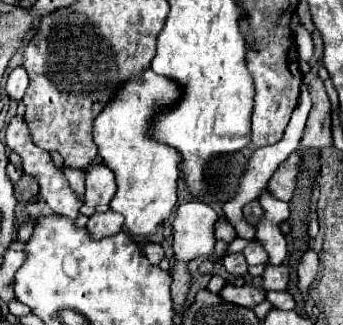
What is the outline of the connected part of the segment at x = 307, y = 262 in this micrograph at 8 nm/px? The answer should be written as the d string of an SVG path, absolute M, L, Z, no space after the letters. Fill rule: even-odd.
M307 250L299 260L299 290L301 290L303 298L307 298L309 284L315 280L317 264L319 264L319 256L313 250Z

